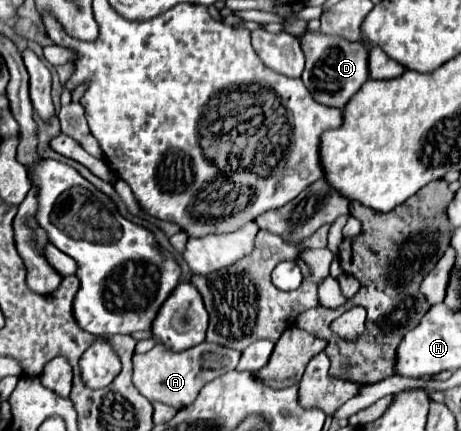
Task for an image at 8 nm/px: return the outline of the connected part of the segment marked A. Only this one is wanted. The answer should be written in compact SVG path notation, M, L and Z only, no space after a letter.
M207 341L185 351L171 351L165 345L157 343L149 353L133 355L133 383L149 401L161 401L173 405L175 409L183 409L197 399L203 385L217 379L225 371L233 371L239 363L239 357L241 351Z

